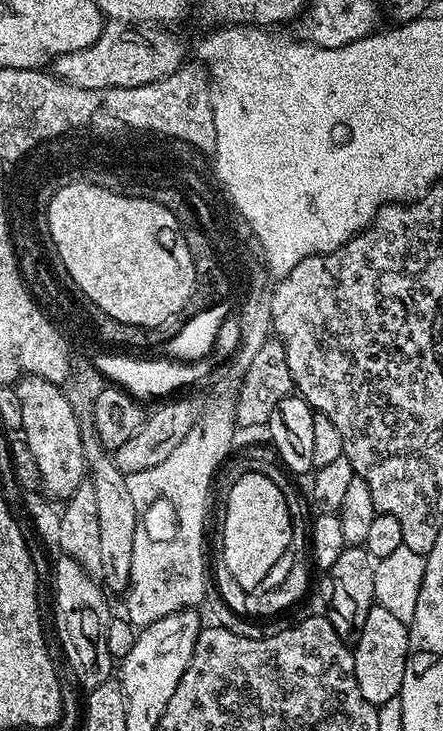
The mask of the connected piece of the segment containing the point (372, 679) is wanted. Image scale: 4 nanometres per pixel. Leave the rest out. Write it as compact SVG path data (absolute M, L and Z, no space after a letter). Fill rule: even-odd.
M378 603L373 604L366 614L366 622L362 622L362 630L356 637L352 653L358 690L362 690L362 698L366 698L366 702L379 706L399 697L408 661L408 629L409 625L398 622L390 610Z

